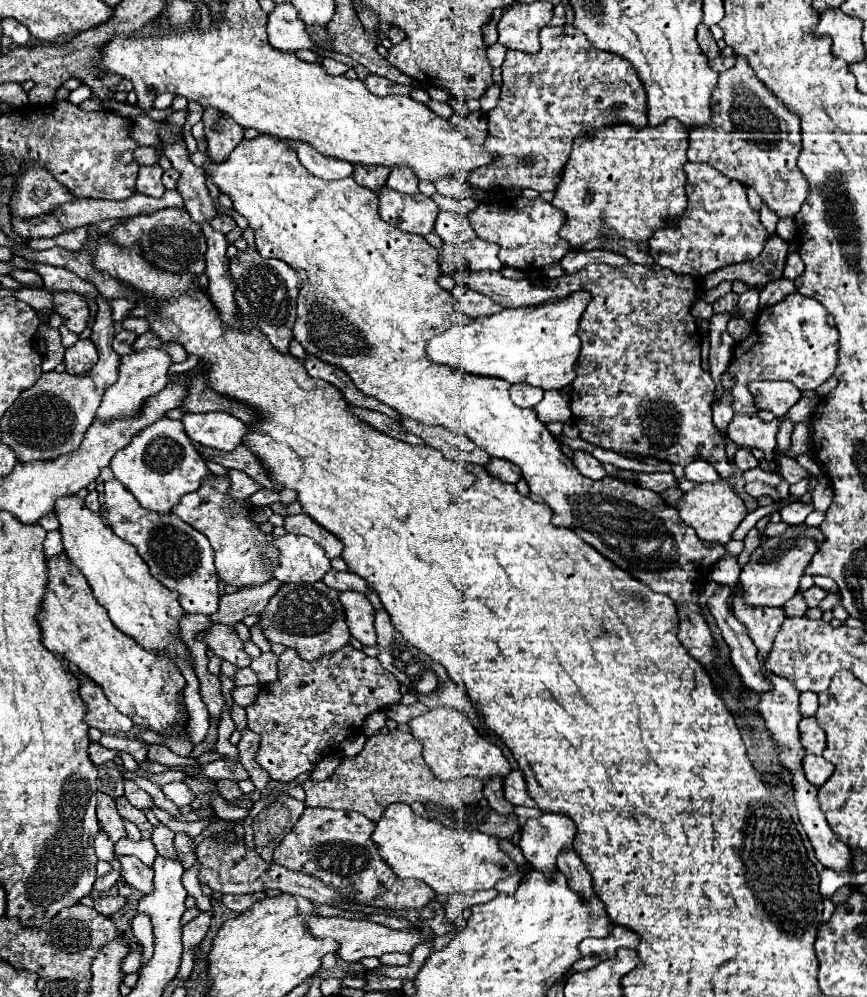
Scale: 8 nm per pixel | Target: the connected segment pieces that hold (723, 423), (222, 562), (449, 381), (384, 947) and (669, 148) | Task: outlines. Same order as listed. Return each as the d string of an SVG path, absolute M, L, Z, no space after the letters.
M724 392L722 400L714 406L714 424L718 428L718 432L722 434L722 438L728 438L726 436L726 430L728 430L728 424L732 420L732 408L730 408L730 402L728 402L728 392Z
M212 476L208 482L204 482L204 486L200 486L200 490L186 494L172 512L210 540L218 576L226 584L242 588L248 584L266 582L268 578L272 578L272 574L268 574L268 570L260 570L258 550L270 536L260 532L258 524L252 522L250 508L246 508L248 500L232 500L228 496L228 486L228 476Z
M260 134L250 142L240 142L234 152L222 164L206 164L206 172L212 176L220 192L234 200L234 210L248 218L248 224L256 230L256 250L266 258L284 260L294 270L306 272L308 280L300 286L298 296L298 318L292 328L294 338L304 346L304 350L326 364L344 370L358 390L372 396L404 416L410 416L422 424L430 426L430 444L440 450L446 458L458 461L456 448L462 438L468 438L476 446L484 448L494 458L504 458L516 464L526 484L534 494L538 494L552 510L552 522L556 526L572 528L584 542L594 546L602 556L612 560L622 570L630 572L644 586L654 592L668 594L678 604L680 630L678 640L712 676L716 688L724 690L726 680L714 668L714 658L718 658L718 644L712 636L710 624L706 622L698 596L706 584L710 570L716 562L730 556L724 546L708 546L702 542L690 526L686 526L678 510L668 506L660 494L636 486L636 482L622 482L616 476L606 476L600 482L582 476L572 460L562 452L558 440L550 434L546 424L540 422L534 408L520 408L510 400L510 382L493 376L476 376L461 369L436 366L426 358L426 344L432 336L456 326L470 324L474 318L458 312L454 308L456 298L450 290L438 286L438 250L430 246L422 236L408 234L396 226L384 222L378 214L376 194L352 178L342 180L322 180L310 174L284 142L272 136Z
M306 914L304 926L314 938L328 938L328 940L338 942L336 954L346 962L358 962L360 958L366 958L366 956L382 956L386 952L406 952L406 954L410 954L412 948L418 942L422 942L422 936L418 934L418 930L398 932L398 930L390 930L386 926L380 926L380 924L374 924L374 922L368 922L368 920L324 918L324 916L318 916L318 914Z
M664 122L664 126L644 126L644 130L634 130L630 126L614 126L604 128L600 134L592 134L592 138L580 138L574 142L570 160L564 166L562 182L556 188L556 196L552 204L566 214L566 222L560 230L560 238L564 238L572 250L578 250L588 240L598 236L618 236L632 242L644 242L654 236L656 230L676 226L680 216L686 210L686 174L684 164L688 150L688 134L676 126L676 122Z

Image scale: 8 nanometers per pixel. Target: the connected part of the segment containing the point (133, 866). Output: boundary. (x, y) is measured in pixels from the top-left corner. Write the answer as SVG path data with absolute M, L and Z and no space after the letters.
M116 856L116 858L122 864L122 878L126 880L126 884L140 890L144 896L150 894L154 888L152 868L144 866L136 856Z

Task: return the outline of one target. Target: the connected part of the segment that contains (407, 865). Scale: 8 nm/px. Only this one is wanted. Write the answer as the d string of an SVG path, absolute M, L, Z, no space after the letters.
M392 804L386 808L384 816L376 822L376 830L372 840L380 848L380 856L390 864L398 878L416 878L428 884L438 894L454 894L454 892L468 892L468 890L490 890L498 880L506 880L516 872L514 862L496 846L496 838L482 834L478 830L454 830L440 826L432 820L424 820L414 816L408 804Z

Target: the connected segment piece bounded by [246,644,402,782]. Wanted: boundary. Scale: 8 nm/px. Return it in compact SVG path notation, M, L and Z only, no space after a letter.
M350 644L336 654L324 656L316 662L304 662L294 650L284 650L278 658L278 680L264 684L254 704L246 708L248 728L260 734L260 748L256 752L256 762L270 774L272 780L290 782L304 772L312 772L316 764L330 750L338 750L340 744L362 732L362 724L368 714L376 710L386 710L386 706L400 702L400 682L388 670L382 670L378 658L368 658L362 650Z

